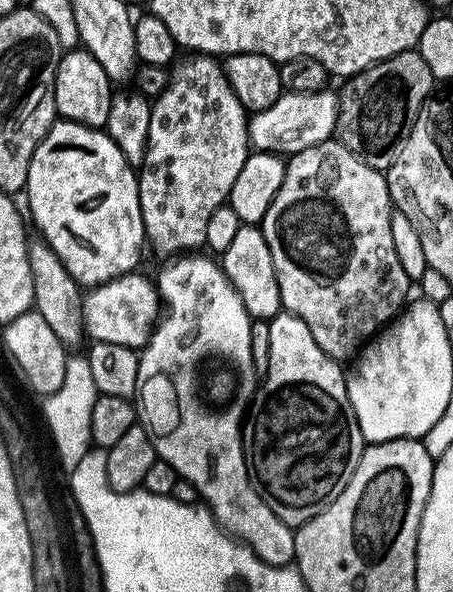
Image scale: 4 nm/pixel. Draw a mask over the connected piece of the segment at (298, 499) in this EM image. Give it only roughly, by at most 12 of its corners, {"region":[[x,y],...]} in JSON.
{"region":[[299,316],[268,319],[241,443],[296,528],[347,488],[367,443],[342,363]]}

